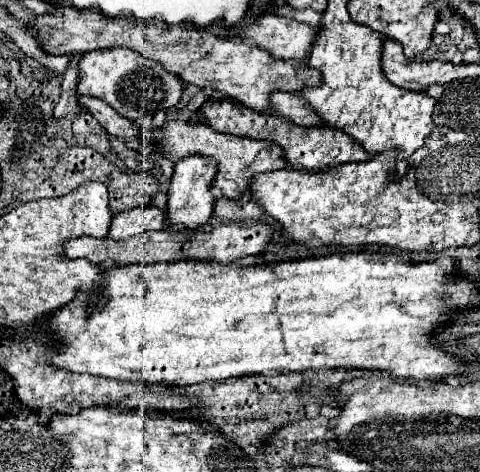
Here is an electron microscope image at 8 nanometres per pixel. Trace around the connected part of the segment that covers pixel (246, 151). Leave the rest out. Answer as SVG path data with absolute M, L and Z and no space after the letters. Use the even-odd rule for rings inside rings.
M172 120L172 122L166 122L158 130L146 128L146 132L152 132L152 134L158 136L148 144L148 146L152 146L152 152L160 154L162 158L170 160L172 164L176 164L178 160L184 160L188 156L194 156L194 154L214 158L218 162L218 172L212 180L212 188L218 188L228 198L238 198L240 194L244 194L248 190L250 180L256 174L268 172L268 170L280 170L280 168L286 166L282 150L276 144L270 144L266 140L252 140L252 138L222 134L222 132L212 130L206 124L192 124L192 122Z

